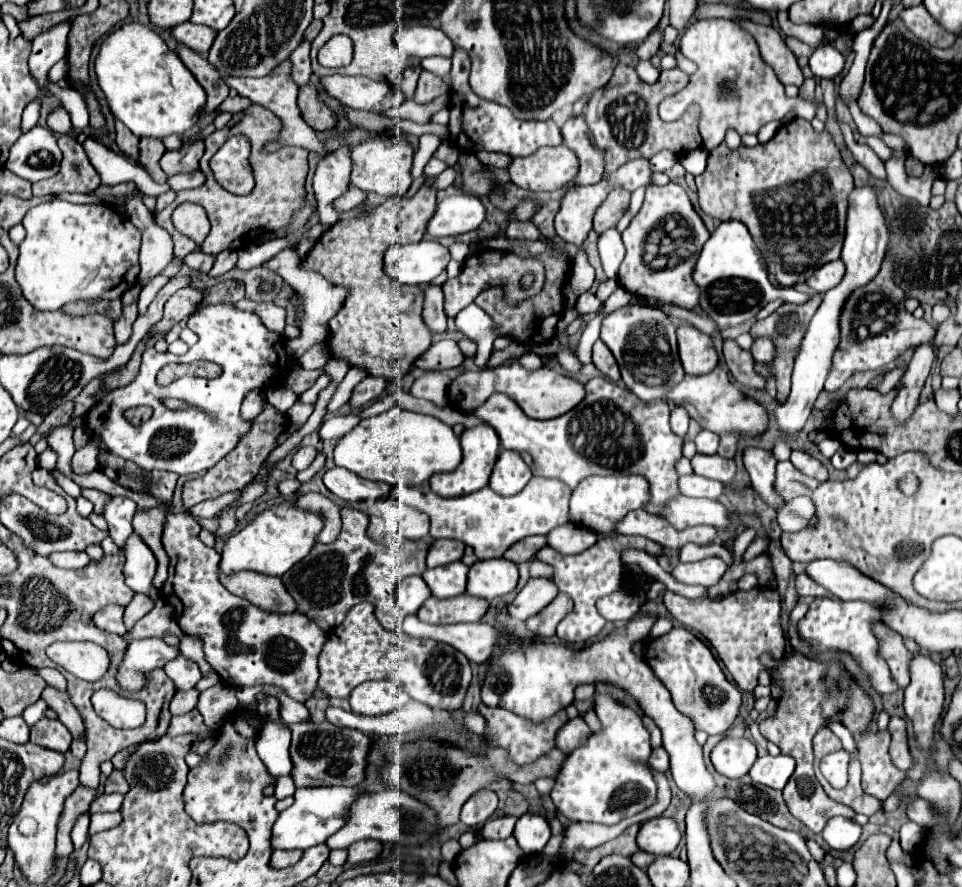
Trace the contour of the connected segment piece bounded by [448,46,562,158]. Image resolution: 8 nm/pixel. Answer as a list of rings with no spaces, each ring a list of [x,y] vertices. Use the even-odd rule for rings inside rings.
[[[456,46],[454,56],[452,56],[452,70],[450,70],[452,94],[450,94],[448,130],[450,130],[450,140],[454,142],[454,146],[460,152],[474,154],[480,150],[490,150],[490,152],[504,152],[504,154],[516,158],[516,156],[530,156],[534,150],[538,150],[542,146],[560,146],[562,144],[562,134],[560,134],[560,128],[554,124],[554,120],[524,122],[524,120],[514,118],[514,114],[506,106],[478,98],[470,90],[468,74],[470,74],[470,56],[464,48]]]

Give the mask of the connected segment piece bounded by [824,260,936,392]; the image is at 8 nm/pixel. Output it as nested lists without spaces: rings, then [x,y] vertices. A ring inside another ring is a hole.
[[[888,262],[882,264],[882,270],[878,276],[852,292],[848,302],[844,304],[842,318],[840,318],[840,330],[842,340],[834,354],[832,370],[826,378],[826,392],[836,392],[840,386],[858,370],[874,370],[880,366],[886,366],[894,358],[898,358],[904,350],[916,348],[922,342],[930,342],[936,336],[936,328],[926,322],[924,318],[914,318],[904,308],[905,294],[894,284],[892,280],[894,266]]]

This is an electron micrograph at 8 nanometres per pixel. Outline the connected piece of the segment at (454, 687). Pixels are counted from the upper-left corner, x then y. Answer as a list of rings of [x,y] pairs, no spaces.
[[[364,602],[354,606],[346,620],[328,634],[328,642],[320,654],[318,688],[330,698],[348,698],[350,692],[366,680],[392,680],[402,686],[410,698],[430,708],[458,712],[470,686],[472,672],[468,658],[448,644],[418,638],[406,640],[406,634],[384,630],[374,616],[372,604]]]

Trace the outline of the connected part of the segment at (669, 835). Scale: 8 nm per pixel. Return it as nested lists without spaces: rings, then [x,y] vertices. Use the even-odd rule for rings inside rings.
[[[652,818],[640,826],[638,846],[654,856],[672,854],[680,842],[680,830],[672,818]]]

